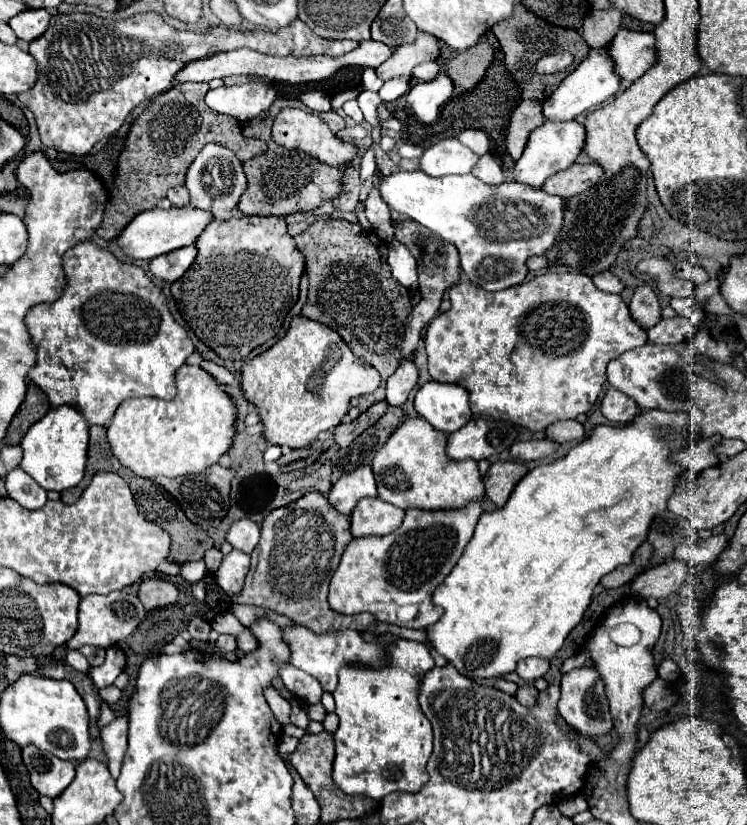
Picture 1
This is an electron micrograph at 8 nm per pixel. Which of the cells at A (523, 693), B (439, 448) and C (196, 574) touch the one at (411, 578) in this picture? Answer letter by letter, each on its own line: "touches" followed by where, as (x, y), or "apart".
A: apart
B: touches (444, 508)
C: apart

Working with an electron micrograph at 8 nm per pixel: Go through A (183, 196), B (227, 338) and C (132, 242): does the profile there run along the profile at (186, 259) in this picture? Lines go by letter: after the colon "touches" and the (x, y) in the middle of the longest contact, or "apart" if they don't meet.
A: apart
B: touches (190, 266)
C: touches (171, 251)

